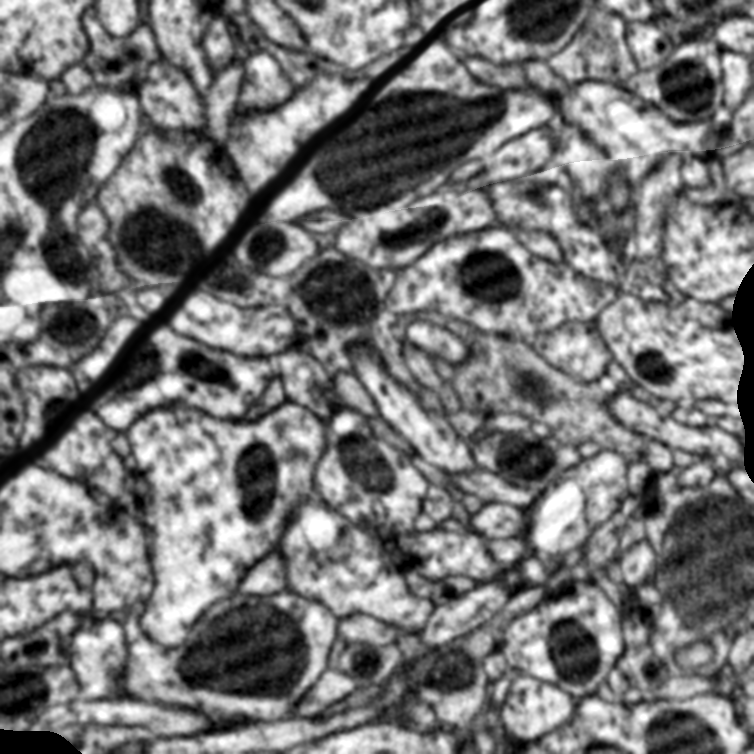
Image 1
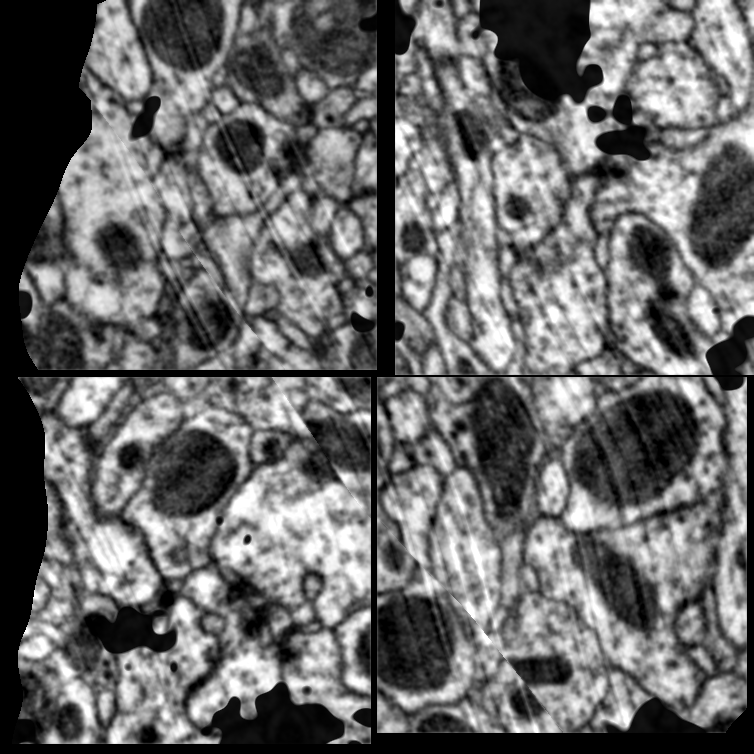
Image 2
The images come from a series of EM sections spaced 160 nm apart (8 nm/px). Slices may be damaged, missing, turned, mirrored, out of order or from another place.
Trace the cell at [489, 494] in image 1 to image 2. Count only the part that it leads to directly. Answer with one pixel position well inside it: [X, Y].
[370, 209]

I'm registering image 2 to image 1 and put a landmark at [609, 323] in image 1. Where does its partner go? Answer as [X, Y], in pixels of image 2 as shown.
[561, 161]

